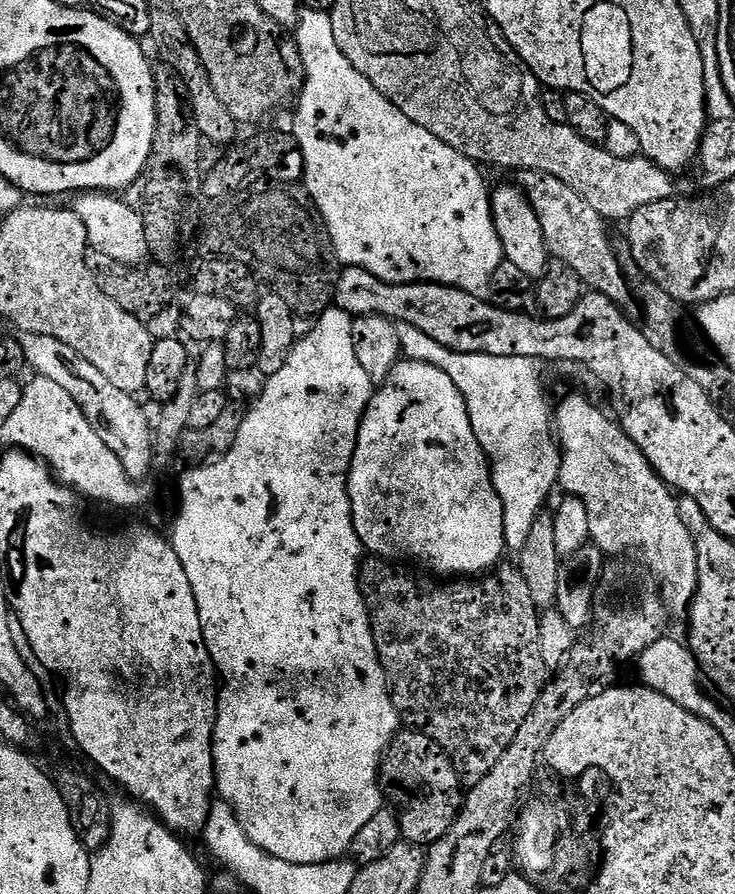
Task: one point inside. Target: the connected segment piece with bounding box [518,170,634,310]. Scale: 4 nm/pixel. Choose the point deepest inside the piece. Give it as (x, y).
(573, 231)

